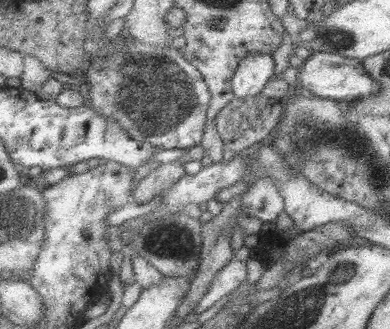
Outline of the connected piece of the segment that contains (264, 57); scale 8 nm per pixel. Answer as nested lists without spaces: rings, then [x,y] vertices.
[[[259,53],[249,55],[241,61],[235,76],[232,78],[232,89],[237,97],[255,96],[267,86],[267,82],[275,75],[275,59],[273,55]]]

